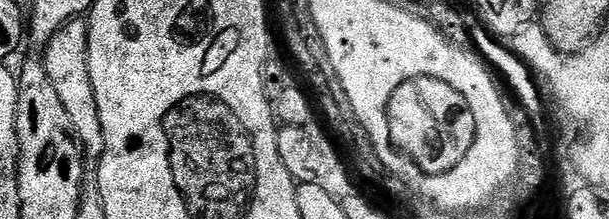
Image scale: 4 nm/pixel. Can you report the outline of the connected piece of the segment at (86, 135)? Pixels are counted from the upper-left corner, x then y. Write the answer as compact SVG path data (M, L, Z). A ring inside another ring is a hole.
M84 17L73 19L43 47L43 61L47 76L57 86L59 96L65 100L67 116L71 116L73 130L85 152L85 161L96 164L103 156L103 124L99 124L99 108L95 104L95 88L91 88L89 71L89 23Z

